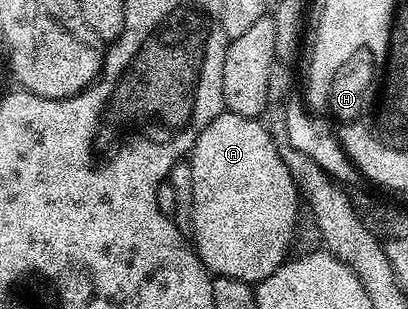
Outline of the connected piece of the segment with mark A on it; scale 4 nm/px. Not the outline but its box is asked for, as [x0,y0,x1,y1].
[190,110,302,285]

